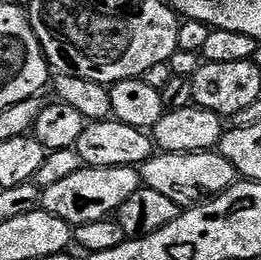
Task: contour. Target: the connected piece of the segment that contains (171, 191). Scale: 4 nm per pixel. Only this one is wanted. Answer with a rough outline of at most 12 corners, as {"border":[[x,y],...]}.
{"border":[[219,150],[153,153],[143,186],[182,209],[238,182]]}

